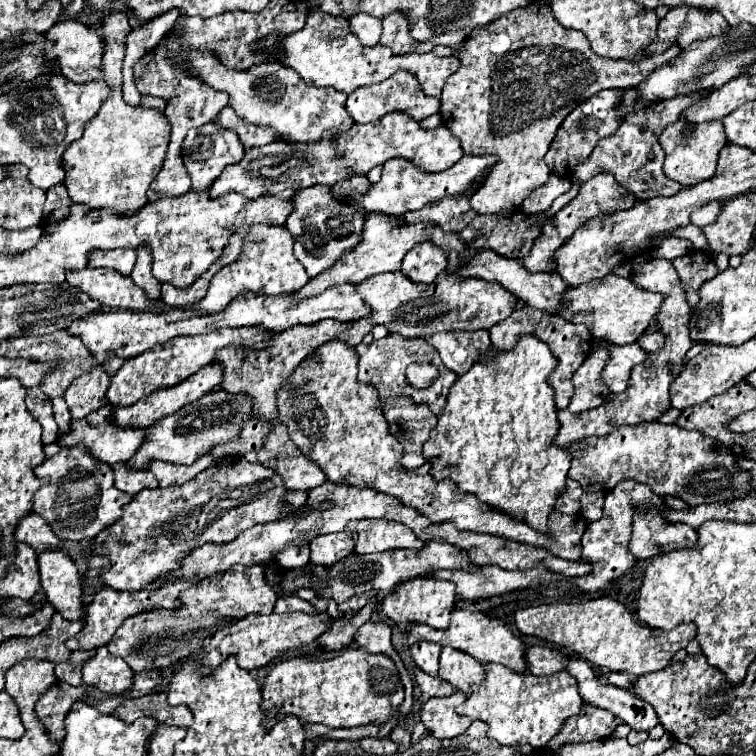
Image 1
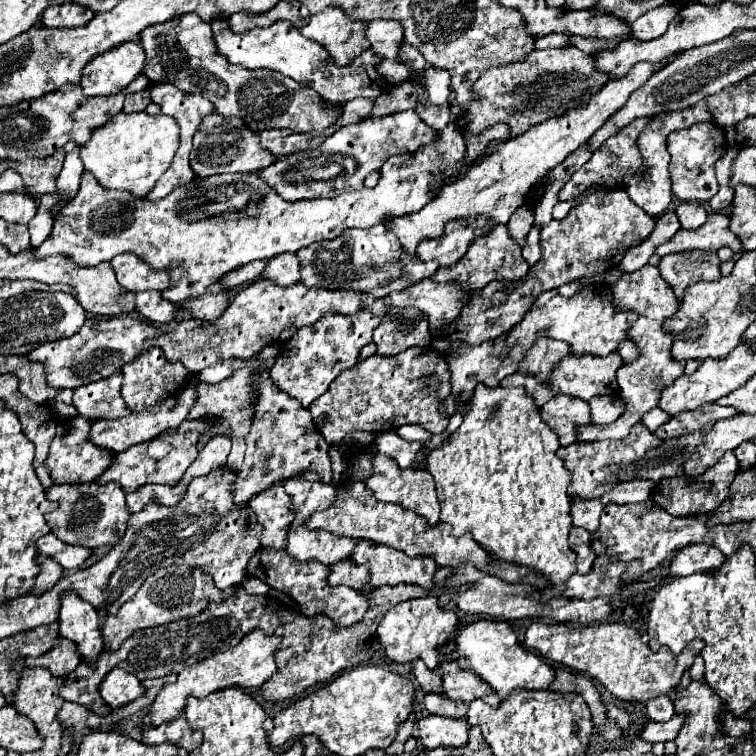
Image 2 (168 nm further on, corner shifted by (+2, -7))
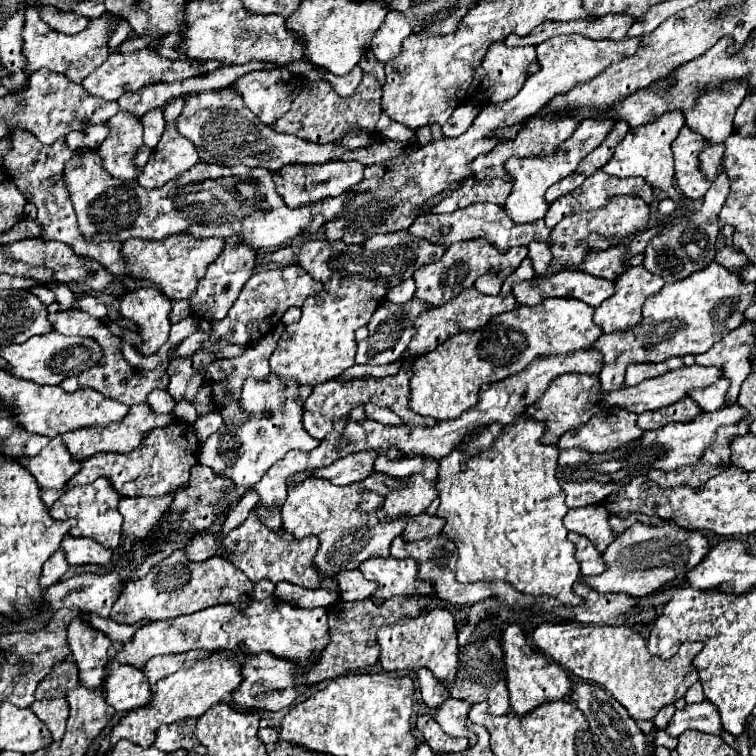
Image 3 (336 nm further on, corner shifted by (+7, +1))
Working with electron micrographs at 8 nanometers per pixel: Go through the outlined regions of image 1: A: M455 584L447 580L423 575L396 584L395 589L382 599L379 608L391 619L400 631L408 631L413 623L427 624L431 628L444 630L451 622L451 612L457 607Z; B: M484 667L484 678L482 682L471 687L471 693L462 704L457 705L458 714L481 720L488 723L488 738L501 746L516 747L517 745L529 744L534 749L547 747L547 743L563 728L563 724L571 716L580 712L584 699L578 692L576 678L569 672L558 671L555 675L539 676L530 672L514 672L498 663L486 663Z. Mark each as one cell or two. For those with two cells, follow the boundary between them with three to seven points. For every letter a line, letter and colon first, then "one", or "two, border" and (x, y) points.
A: one
B: one

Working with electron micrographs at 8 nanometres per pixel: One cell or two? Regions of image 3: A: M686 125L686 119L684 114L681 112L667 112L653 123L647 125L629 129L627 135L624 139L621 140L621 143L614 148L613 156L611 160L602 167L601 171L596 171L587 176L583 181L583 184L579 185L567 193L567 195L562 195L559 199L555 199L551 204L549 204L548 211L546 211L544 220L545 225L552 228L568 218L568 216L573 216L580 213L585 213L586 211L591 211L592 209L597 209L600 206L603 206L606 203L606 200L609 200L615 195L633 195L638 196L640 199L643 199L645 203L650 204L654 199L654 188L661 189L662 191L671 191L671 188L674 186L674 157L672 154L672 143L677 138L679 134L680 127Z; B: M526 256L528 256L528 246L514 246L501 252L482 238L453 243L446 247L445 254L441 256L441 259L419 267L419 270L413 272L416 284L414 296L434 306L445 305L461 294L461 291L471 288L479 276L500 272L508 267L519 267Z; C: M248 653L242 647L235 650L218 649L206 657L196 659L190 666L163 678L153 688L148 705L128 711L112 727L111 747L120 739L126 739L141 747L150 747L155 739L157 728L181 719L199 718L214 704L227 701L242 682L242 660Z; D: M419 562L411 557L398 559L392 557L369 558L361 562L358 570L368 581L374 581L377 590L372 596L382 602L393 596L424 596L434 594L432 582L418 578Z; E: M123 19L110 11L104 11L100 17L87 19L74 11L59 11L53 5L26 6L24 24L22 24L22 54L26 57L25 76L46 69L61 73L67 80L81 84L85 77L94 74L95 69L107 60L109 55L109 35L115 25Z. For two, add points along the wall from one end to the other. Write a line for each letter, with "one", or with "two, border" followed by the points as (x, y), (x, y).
A: two, border (601, 171), (619, 177), (642, 177), (653, 188)
B: one
C: one
D: one
E: two, border (37, 6), (37, 13), (42, 21), (50, 28), (68, 34), (81, 30), (89, 20)

